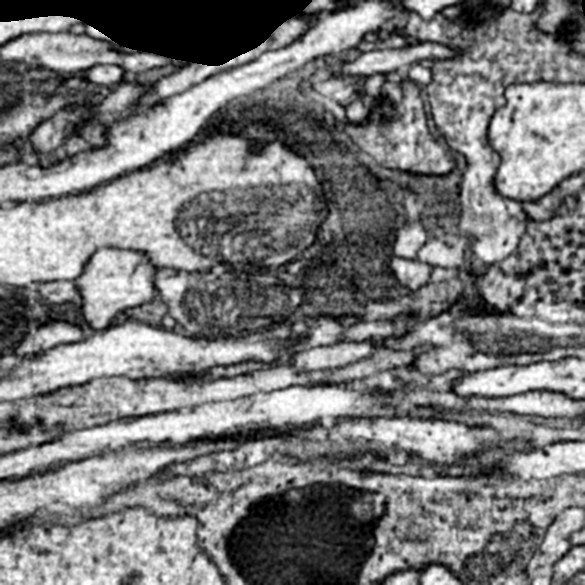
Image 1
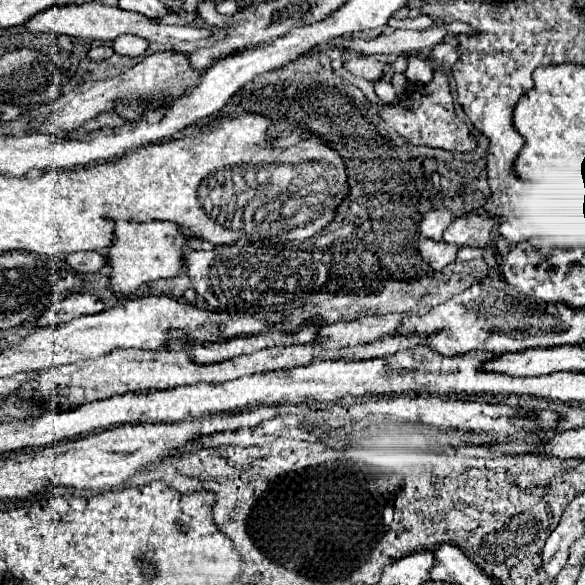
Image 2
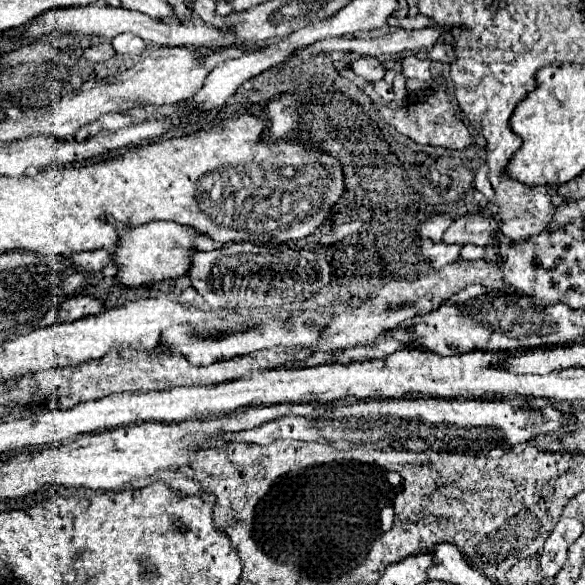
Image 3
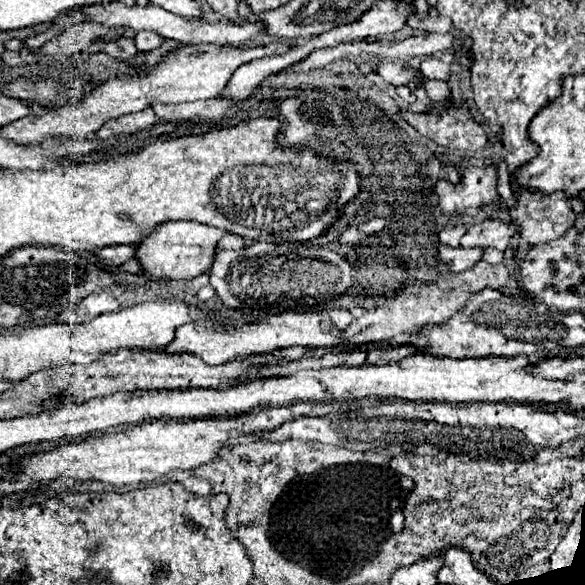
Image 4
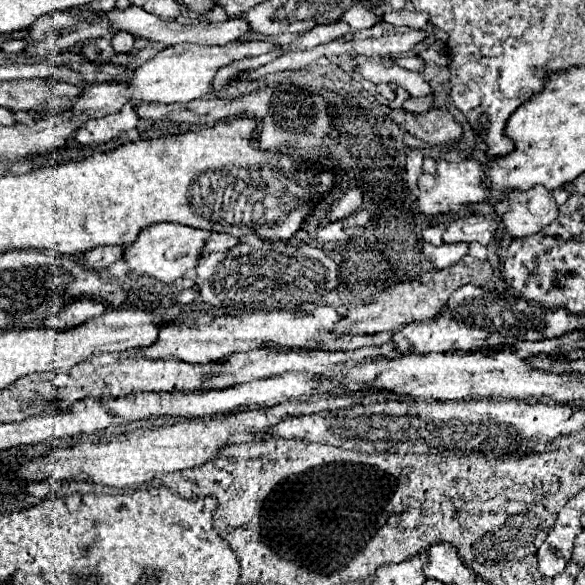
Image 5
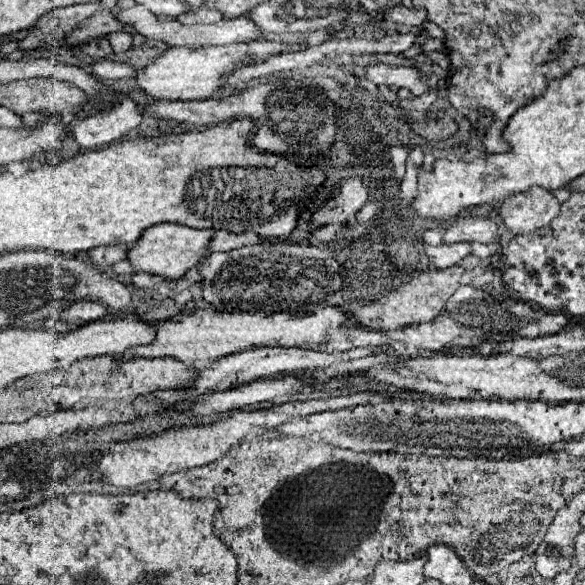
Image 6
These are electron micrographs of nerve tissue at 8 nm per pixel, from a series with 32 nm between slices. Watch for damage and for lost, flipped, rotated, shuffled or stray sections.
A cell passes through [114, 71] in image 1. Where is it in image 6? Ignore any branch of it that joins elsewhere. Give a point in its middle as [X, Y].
[121, 41]

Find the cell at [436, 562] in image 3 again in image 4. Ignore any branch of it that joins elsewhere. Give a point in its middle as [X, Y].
[459, 571]

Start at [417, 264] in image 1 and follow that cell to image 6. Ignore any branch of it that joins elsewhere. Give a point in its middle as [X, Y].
[445, 256]

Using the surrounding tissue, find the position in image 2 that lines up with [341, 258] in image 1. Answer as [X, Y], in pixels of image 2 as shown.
[365, 236]

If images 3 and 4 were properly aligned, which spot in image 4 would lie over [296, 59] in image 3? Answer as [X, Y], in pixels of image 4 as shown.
[318, 60]

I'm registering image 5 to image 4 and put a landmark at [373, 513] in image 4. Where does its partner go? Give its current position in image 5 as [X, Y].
[361, 511]

